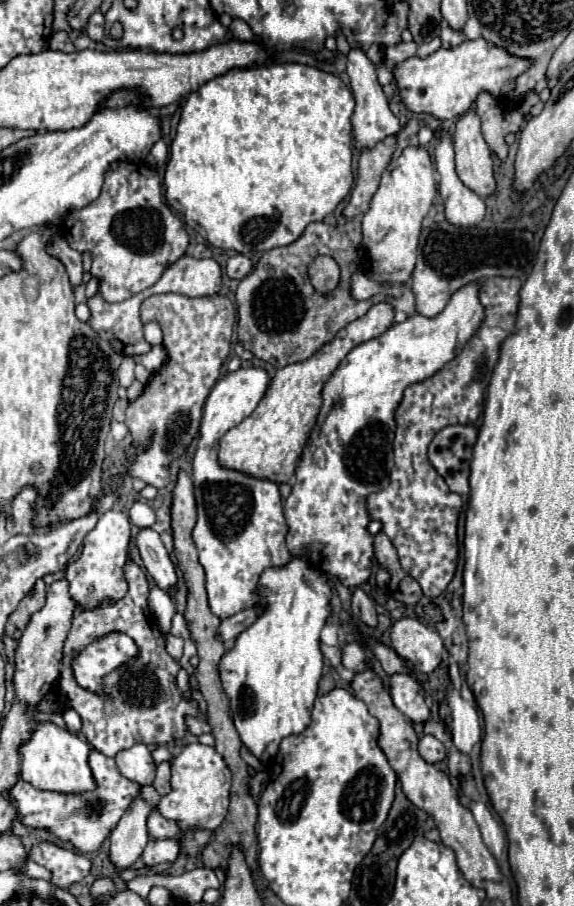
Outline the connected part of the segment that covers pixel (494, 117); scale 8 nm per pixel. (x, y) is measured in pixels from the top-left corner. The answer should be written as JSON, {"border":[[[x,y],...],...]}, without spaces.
{"border":[[[483,92],[479,94],[477,102],[475,102],[475,112],[481,118],[481,128],[483,128],[483,136],[485,142],[489,144],[489,148],[501,158],[507,158],[509,146],[505,142],[505,136],[509,132],[517,132],[523,124],[523,114],[519,110],[513,112],[505,112],[499,102],[489,94]]]}

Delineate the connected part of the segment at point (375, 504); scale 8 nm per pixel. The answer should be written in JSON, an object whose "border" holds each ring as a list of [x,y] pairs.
{"border":[[[487,278],[481,282],[481,304],[485,306],[483,324],[459,356],[447,362],[431,378],[411,384],[405,390],[395,414],[395,472],[391,472],[391,484],[381,492],[371,494],[367,500],[369,516],[383,522],[383,532],[395,546],[401,568],[419,582],[423,594],[429,598],[439,596],[455,574],[459,558],[457,520],[463,500],[459,494],[451,492],[437,470],[433,470],[427,458],[427,446],[445,426],[473,424],[479,418],[491,372],[499,360],[501,342],[515,332],[519,288],[519,278]]]}

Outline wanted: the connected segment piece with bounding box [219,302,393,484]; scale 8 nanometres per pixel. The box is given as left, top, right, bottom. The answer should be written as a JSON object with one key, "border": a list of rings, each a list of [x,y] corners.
{"border":[[[379,302],[369,308],[369,312],[357,320],[353,320],[349,326],[343,328],[343,336],[333,338],[321,350],[317,350],[309,360],[299,364],[289,364],[285,368],[279,368],[271,382],[269,390],[253,410],[249,418],[245,418],[241,424],[231,428],[223,438],[219,446],[219,460],[225,468],[233,468],[245,474],[251,474],[255,478],[265,478],[271,482],[289,482],[297,460],[301,458],[303,446],[307,444],[307,438],[315,426],[319,408],[321,408],[321,390],[325,382],[331,378],[331,374],[337,370],[339,362],[359,344],[381,336],[389,326],[393,324],[393,306],[387,302]]]}

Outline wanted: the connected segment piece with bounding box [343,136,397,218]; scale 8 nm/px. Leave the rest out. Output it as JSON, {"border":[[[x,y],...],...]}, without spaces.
{"border":[[[389,136],[375,144],[371,150],[363,150],[357,166],[357,182],[351,188],[351,196],[347,206],[343,208],[345,218],[361,216],[365,210],[369,210],[371,196],[377,192],[379,178],[385,170],[385,166],[391,162],[391,156],[397,148],[397,136]]]}

